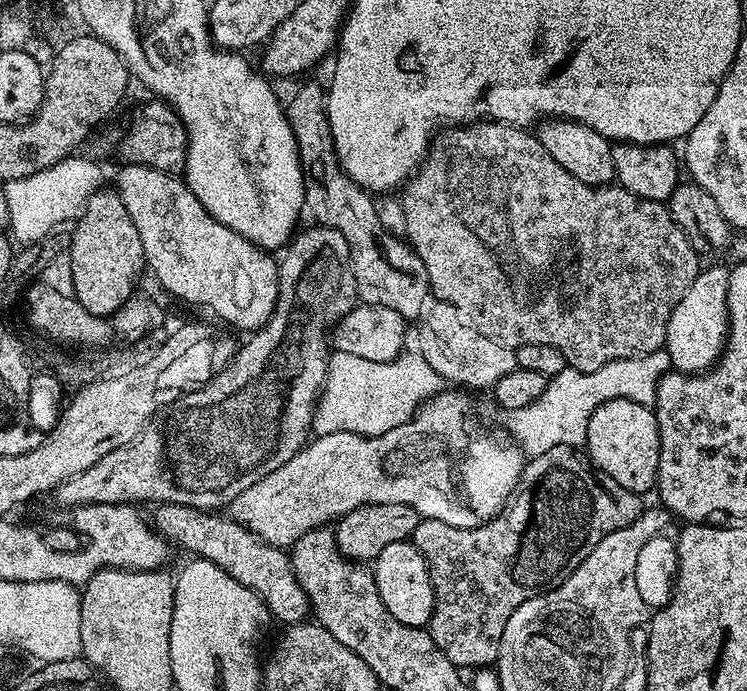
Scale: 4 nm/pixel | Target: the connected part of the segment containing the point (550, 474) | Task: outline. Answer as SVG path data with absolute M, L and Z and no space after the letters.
M563 444L546 450L546 454L531 457L525 463L511 499L493 520L476 528L459 528L433 518L421 519L420 525L412 531L410 542L428 564L434 604L426 631L433 645L444 651L448 664L452 666L461 664L464 668L476 670L481 666L495 665L510 614L514 614L522 602L566 582L606 534L630 527L642 515L640 500L637 493L618 486L618 482L603 472L595 471L583 451Z

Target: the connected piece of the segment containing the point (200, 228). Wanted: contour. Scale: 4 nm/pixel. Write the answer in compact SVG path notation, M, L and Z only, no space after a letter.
M124 164L121 169L121 172L116 176L116 180L119 184L117 185L118 191L138 230L138 234L142 238L142 250L144 251L147 267L150 269L150 272L152 268L153 274L156 275L157 282L160 283L170 295L177 296L178 299L185 300L188 304L201 304L202 307L209 308L210 311L216 312L220 315L217 317L219 317L223 323L231 325L233 329L263 329L265 327L264 323L266 323L268 319L270 321L273 319L275 307L279 301L279 291L274 289L279 287L280 284L280 269L277 261L275 259L272 261L271 258L273 257L269 255L267 251L248 240L242 233L236 233L233 229L223 225L222 222L216 221L215 218L203 208L202 204L198 202L198 198L194 198L194 194L188 189L187 184L184 183L179 175L162 168L147 168L141 164Z

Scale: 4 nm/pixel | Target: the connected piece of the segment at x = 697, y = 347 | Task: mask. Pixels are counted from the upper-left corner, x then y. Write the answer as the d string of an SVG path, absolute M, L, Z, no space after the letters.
M705 267L696 281L682 294L672 313L663 321L663 351L667 352L671 367L689 374L709 367L717 359L726 338L726 303L729 269Z

